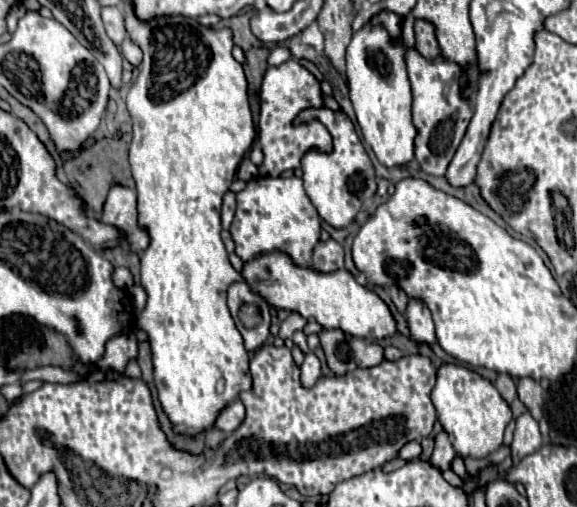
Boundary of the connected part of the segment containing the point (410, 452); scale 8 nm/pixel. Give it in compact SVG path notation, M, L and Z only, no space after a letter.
M408 442L408 444L404 444L402 448L400 448L400 452L398 452L398 458L404 458L404 460L412 460L412 458L416 458L418 454L420 454L420 444L418 442Z

